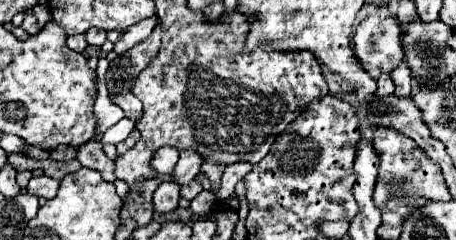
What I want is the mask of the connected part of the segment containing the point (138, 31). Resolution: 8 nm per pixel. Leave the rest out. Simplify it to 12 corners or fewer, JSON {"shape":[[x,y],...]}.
{"shape":[[156,17],[128,27],[114,43],[116,53],[132,49],[150,35]]}

